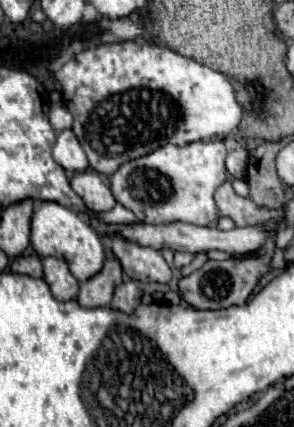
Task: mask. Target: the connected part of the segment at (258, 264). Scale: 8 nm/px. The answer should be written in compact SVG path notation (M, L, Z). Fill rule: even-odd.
M270 238L260 250L262 250L262 258L254 258L248 262L244 262L244 260L224 260L224 262L208 260L202 268L192 272L190 276L180 278L180 282L178 282L180 296L196 310L222 310L228 306L246 304L258 278L270 270L270 260L274 254L274 238Z

